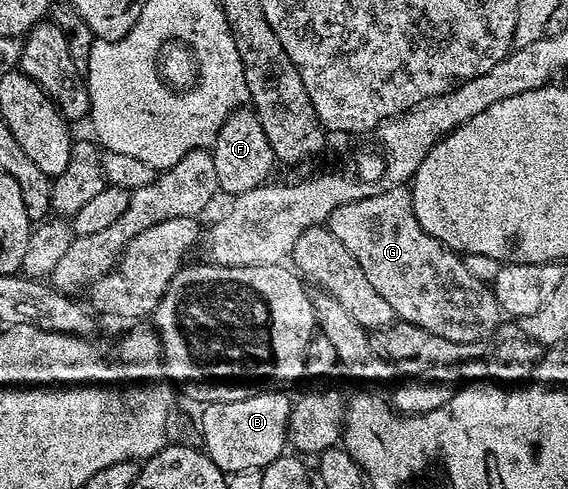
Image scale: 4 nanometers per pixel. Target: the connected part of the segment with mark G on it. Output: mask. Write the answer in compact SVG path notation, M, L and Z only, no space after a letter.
M384 187L376 196L337 206L337 210L333 210L325 224L333 235L345 242L349 254L353 254L361 270L365 270L365 278L373 282L373 290L377 290L377 294L381 294L381 298L389 302L398 319L413 326L421 326L429 330L429 334L449 338L449 342L466 344L486 341L486 336L498 326L501 313L490 283L486 279L482 280L466 264L468 261L460 253L446 248L440 240L423 229L421 222L417 220L417 214L413 212L410 187Z

